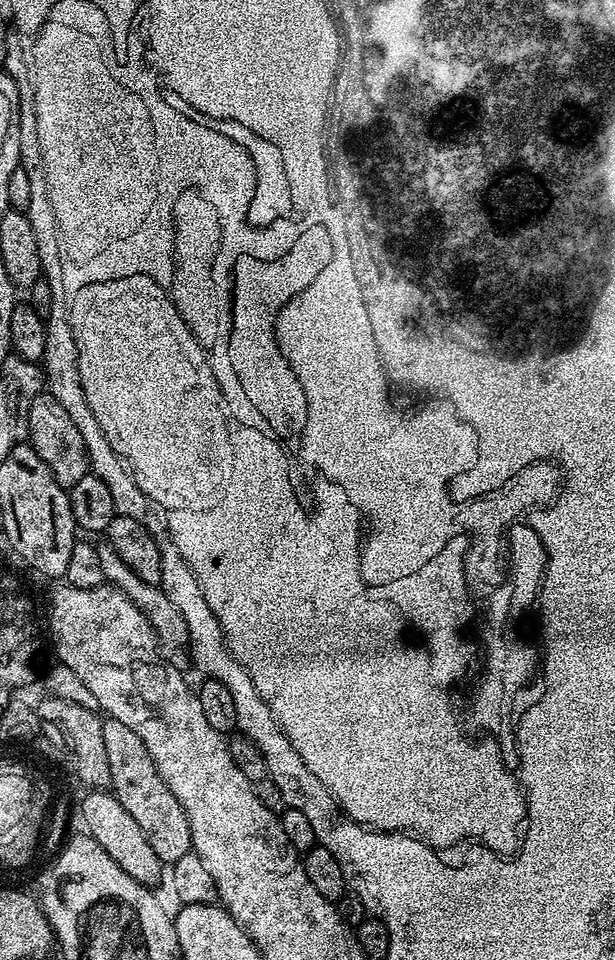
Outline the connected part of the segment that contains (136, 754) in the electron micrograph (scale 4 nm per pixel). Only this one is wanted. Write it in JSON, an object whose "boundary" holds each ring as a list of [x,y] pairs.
{"boundary":[[[115,718],[105,719],[102,738],[106,742],[107,761],[110,764],[111,793],[116,796],[123,809],[139,823],[139,828],[146,834],[146,839],[150,842],[151,849],[158,854],[158,858],[165,865],[172,865],[175,860],[182,858],[182,854],[192,851],[190,822],[178,798],[174,798],[162,774],[158,774],[154,758],[150,758],[150,750],[146,750],[142,738],[138,738],[138,734],[130,730],[130,726],[125,726]]]}

